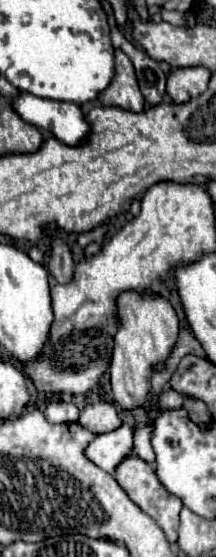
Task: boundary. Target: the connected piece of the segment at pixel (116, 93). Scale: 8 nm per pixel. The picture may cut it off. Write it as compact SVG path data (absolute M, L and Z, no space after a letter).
M116 50L114 58L116 58L116 74L110 86L100 94L100 102L104 106L118 106L124 110L142 112L144 96L138 90L138 82L130 58L122 50Z

